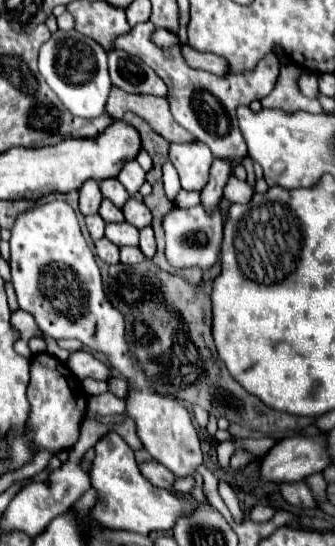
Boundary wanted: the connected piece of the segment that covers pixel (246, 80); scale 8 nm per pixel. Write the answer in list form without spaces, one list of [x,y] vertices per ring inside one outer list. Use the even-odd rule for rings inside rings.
[[[143,22],[135,26],[129,34],[119,38],[115,42],[115,48],[121,48],[129,52],[131,56],[137,56],[143,60],[149,68],[153,68],[161,80],[167,84],[169,94],[167,100],[171,104],[171,114],[181,124],[185,130],[189,130],[199,142],[207,144],[209,150],[213,152],[215,158],[241,158],[247,154],[245,138],[239,130],[239,124],[235,122],[235,110],[239,106],[249,106],[253,100],[261,100],[271,94],[275,88],[275,82],[279,78],[279,58],[275,54],[267,54],[257,62],[253,72],[243,74],[229,74],[229,76],[215,76],[205,70],[195,70],[191,68],[183,54],[181,54],[181,44],[173,46],[157,46],[151,36],[155,32],[155,26],[151,22]]]

